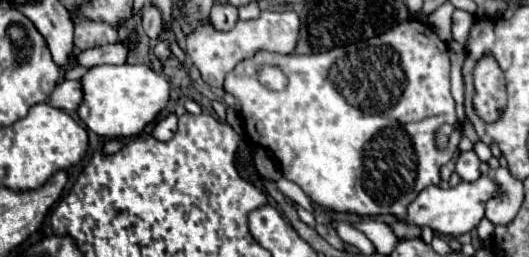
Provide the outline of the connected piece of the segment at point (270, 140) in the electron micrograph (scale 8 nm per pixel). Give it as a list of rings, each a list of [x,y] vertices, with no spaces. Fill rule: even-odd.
[[[410,19],[410,21],[402,21],[396,27],[384,31],[378,37],[348,45],[348,47],[336,47],[332,51],[326,51],[324,55],[272,55],[272,53],[256,53],[252,59],[244,59],[244,63],[238,63],[224,81],[224,89],[226,93],[234,95],[240,103],[242,103],[242,121],[244,121],[244,129],[248,133],[248,137],[252,137],[256,143],[260,143],[262,147],[266,147],[274,159],[280,165],[280,171],[286,179],[294,181],[296,185],[302,187],[302,191],[320,207],[328,207],[334,211],[344,211],[344,213],[356,213],[356,215],[382,215],[382,213],[390,213],[396,215],[398,219],[406,217],[406,207],[408,203],[412,203],[418,193],[428,187],[428,185],[436,185],[440,183],[440,169],[452,159],[458,141],[460,141],[460,131],[452,131],[448,137],[448,145],[444,149],[438,147],[436,143],[436,133],[444,123],[454,125],[456,123],[456,111],[454,111],[454,99],[450,93],[450,59],[448,59],[448,47],[446,43],[442,43],[438,39],[438,35],[432,31],[432,27],[428,27],[422,21]],[[264,65],[274,65],[280,67],[282,73],[288,77],[288,85],[284,91],[270,91],[266,89],[260,81],[258,81],[258,71]]]

